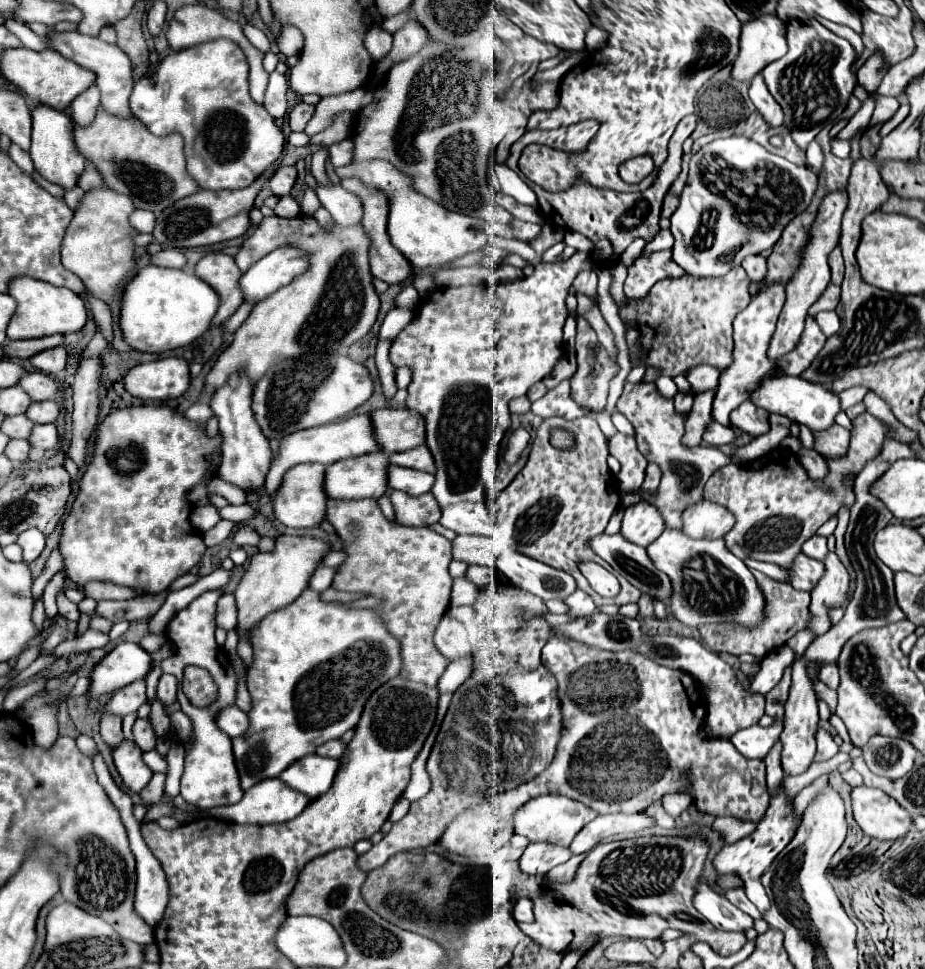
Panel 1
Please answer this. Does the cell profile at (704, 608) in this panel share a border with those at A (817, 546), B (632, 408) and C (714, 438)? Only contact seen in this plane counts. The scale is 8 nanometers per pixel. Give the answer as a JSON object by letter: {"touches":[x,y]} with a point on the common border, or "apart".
{"A":"apart","B":{"touches":[673,528]},"C":"apart"}

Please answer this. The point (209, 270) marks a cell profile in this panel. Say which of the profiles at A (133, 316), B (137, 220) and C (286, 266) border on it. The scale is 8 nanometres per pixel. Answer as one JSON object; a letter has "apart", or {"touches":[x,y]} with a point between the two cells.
{"A":{"touches":[214,291]},"B":"apart","C":{"touches":[240,287]}}

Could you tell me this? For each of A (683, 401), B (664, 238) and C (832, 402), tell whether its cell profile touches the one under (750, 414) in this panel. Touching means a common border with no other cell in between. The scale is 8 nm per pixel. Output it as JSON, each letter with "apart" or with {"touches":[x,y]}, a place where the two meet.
{"A":"apart","B":"apart","C":{"touches":[758,406]}}

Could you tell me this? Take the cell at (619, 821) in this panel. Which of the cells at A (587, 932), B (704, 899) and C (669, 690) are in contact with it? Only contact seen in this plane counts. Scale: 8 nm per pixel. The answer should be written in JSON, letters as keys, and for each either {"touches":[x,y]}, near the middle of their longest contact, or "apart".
{"A":{"touches":[596,845]},"B":"apart","C":{"touches":[621,812]}}

